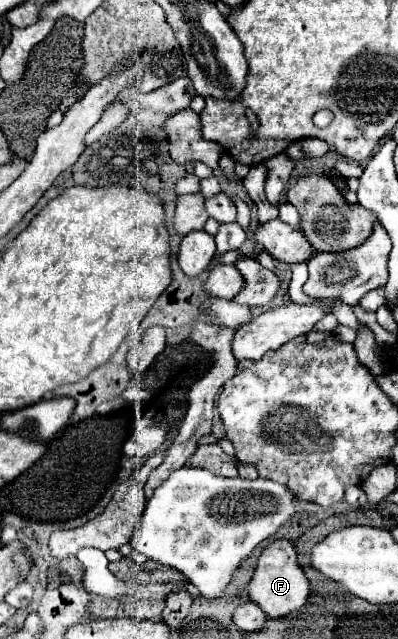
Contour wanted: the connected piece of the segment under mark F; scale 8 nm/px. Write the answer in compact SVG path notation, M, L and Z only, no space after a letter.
M276 540L260 556L258 568L248 586L250 598L268 614L268 618L284 618L286 614L302 608L310 596L310 580L298 564L298 552L292 542Z

